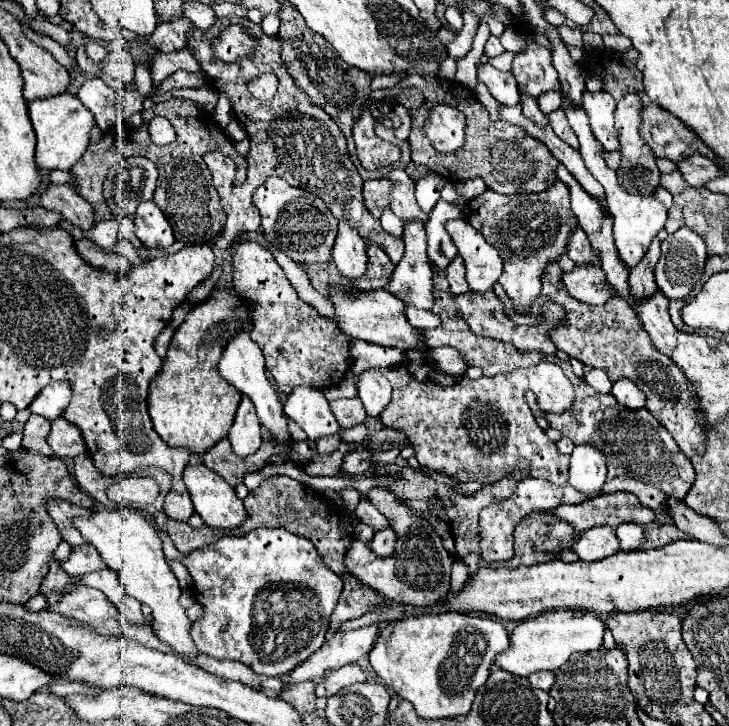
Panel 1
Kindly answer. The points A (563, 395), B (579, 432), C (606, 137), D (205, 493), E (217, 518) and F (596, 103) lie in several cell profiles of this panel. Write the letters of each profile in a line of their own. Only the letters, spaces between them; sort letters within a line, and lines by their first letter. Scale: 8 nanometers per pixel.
A
B
C F
D E

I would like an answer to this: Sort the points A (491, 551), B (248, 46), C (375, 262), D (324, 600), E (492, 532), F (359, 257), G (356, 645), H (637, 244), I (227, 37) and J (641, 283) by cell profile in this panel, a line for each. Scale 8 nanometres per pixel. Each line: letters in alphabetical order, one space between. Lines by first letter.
A E
B I
C
D
F
G
H
J

